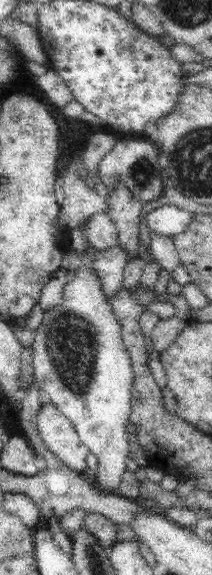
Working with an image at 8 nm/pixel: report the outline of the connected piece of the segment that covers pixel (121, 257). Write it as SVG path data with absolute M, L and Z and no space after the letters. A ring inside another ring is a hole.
M118 244L115 247L98 251L95 256L91 269L95 270L96 276L103 286L103 293L111 299L120 286L123 286L122 272L130 258Z

